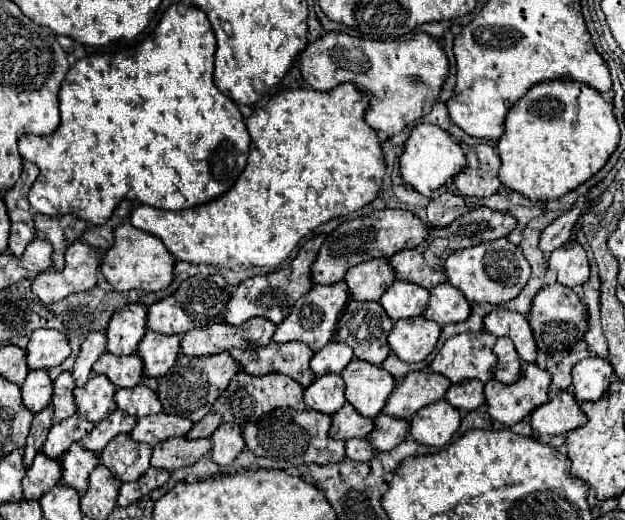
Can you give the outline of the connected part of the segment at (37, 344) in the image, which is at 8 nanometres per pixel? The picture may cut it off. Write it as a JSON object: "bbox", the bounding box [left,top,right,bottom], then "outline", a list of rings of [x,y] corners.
{"bbox":[27,330,71,370],"outline":[[[35,330],[27,344],[29,370],[49,370],[71,354],[71,346],[59,330]]]}

